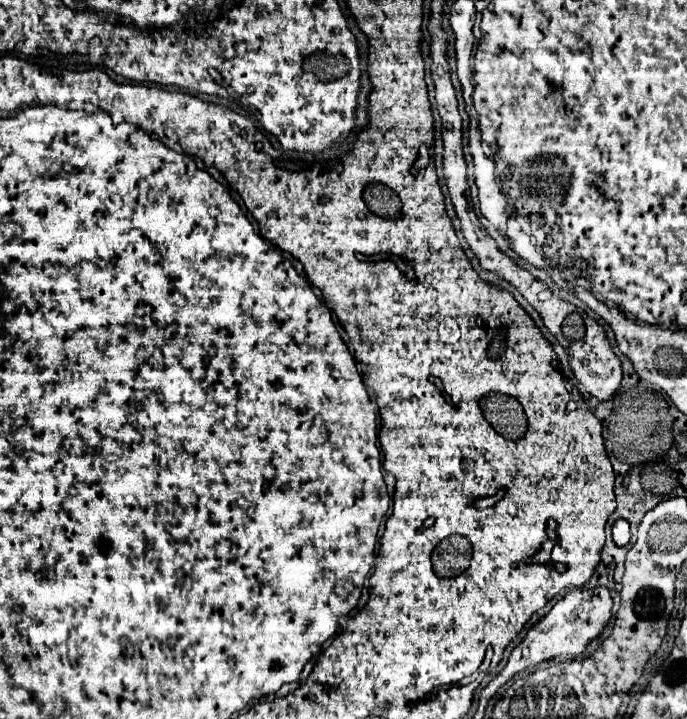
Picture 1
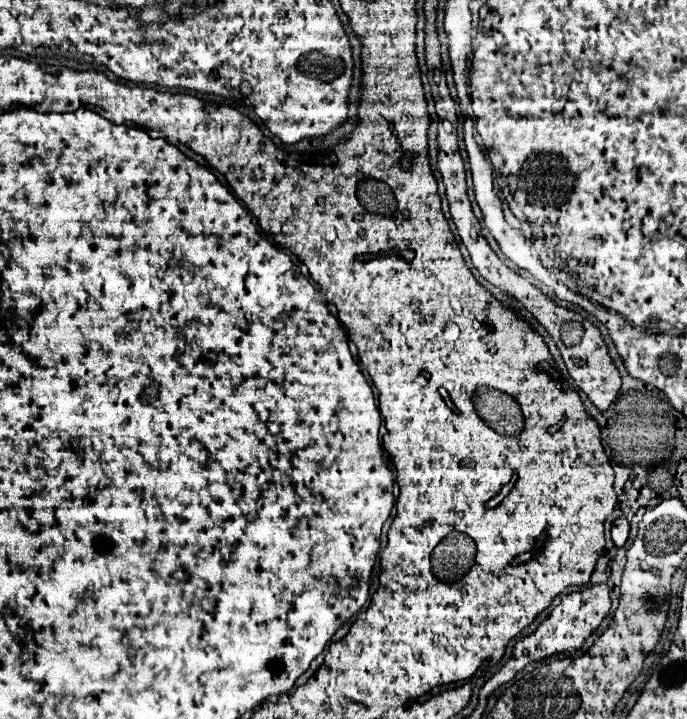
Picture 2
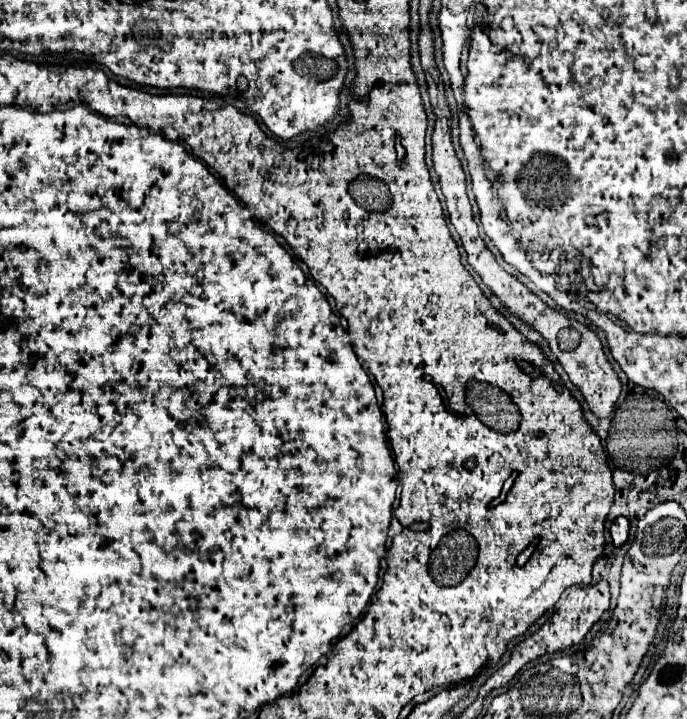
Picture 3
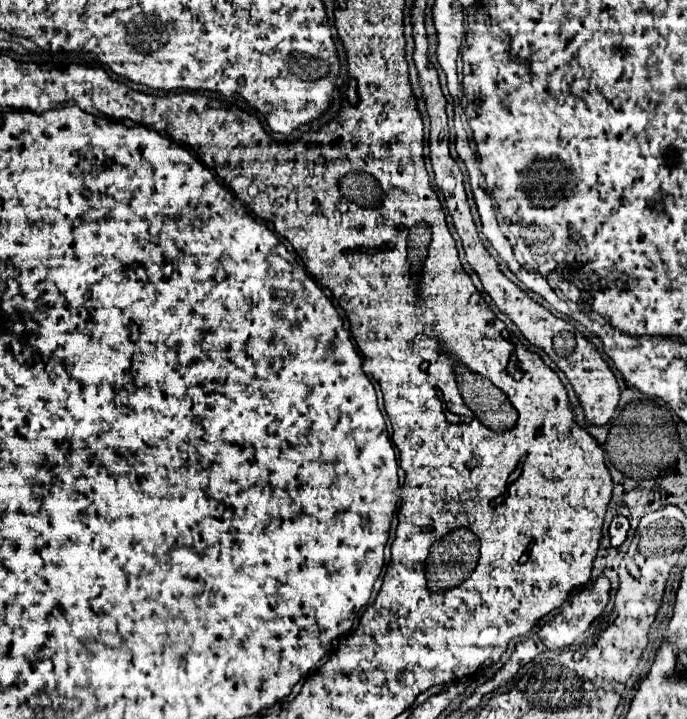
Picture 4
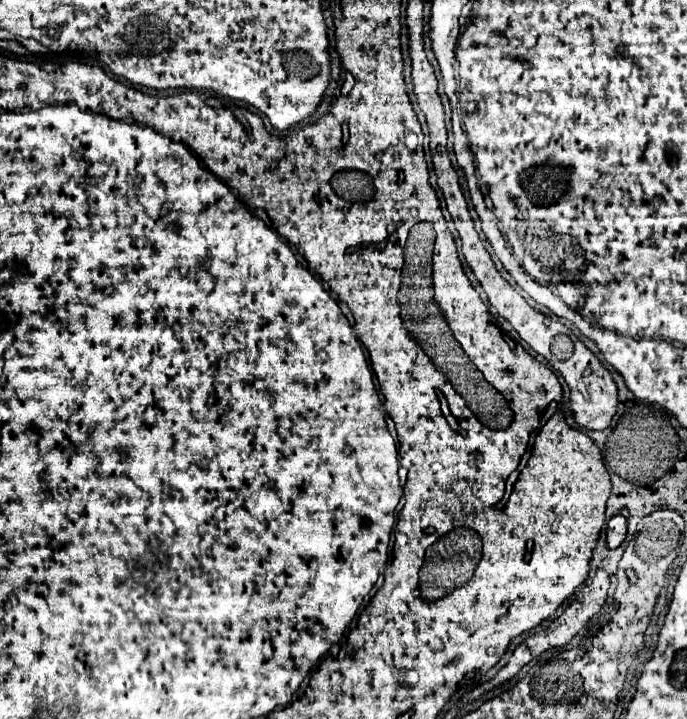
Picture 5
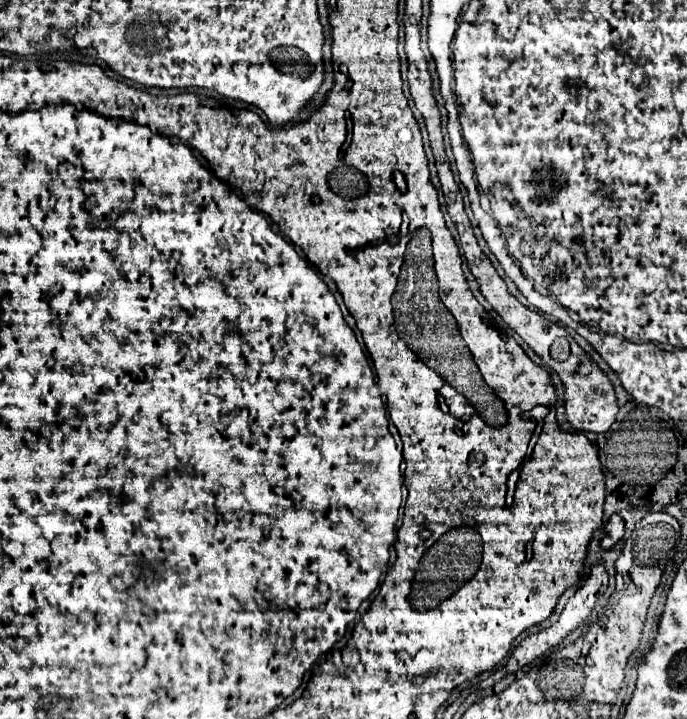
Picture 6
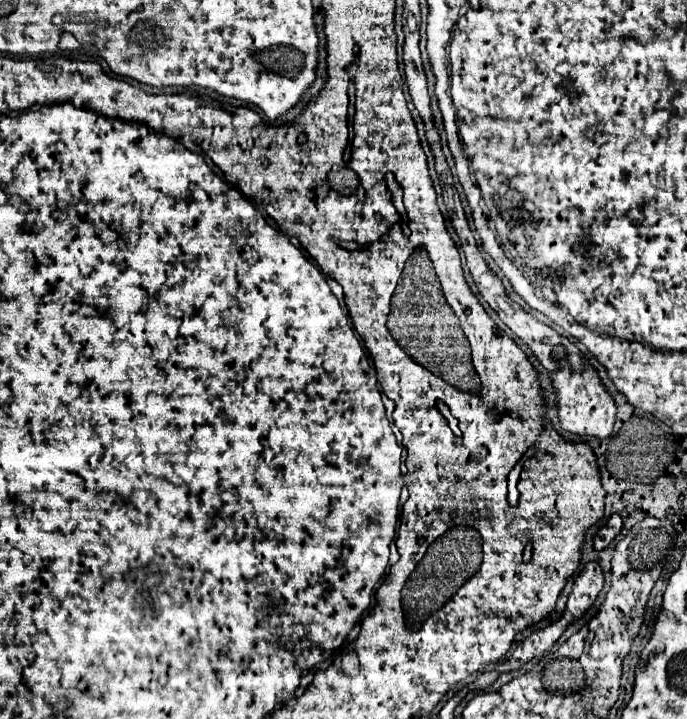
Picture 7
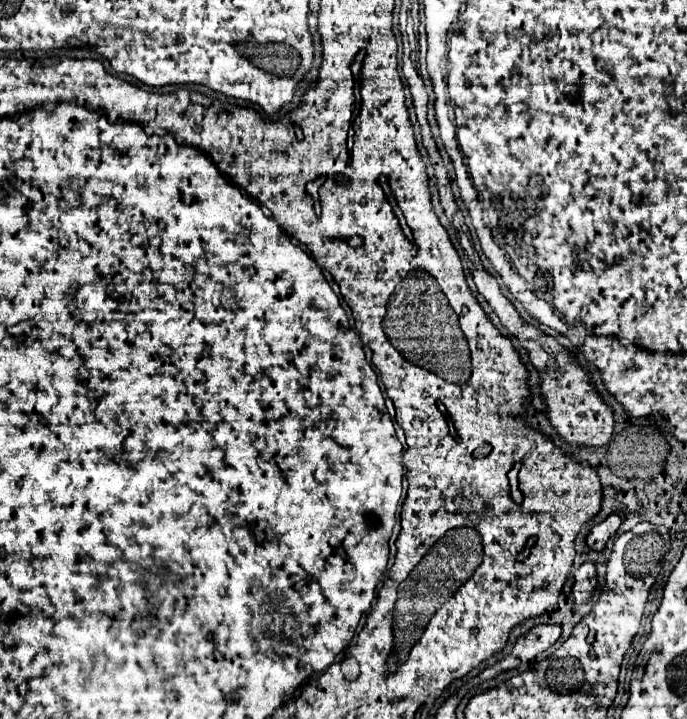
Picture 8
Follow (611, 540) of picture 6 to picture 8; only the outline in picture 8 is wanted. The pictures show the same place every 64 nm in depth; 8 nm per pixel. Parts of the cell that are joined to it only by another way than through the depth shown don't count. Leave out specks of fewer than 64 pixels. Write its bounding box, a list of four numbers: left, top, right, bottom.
[586,514,622,552]

